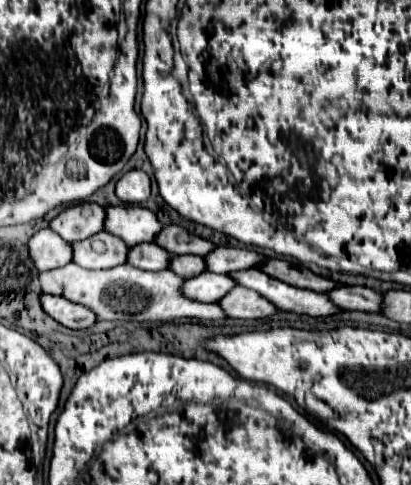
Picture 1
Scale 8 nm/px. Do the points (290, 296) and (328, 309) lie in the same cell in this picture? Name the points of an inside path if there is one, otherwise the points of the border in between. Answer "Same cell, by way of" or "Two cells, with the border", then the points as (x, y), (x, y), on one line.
Same cell, by way of (309, 302)

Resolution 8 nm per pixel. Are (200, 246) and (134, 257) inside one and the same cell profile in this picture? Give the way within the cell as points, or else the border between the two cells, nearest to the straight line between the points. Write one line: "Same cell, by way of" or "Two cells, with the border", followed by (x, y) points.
Two cells, with the border (155, 242), (157, 245), (160, 245), (162, 248), (165, 248), (167, 251), (169, 251), (170, 254), (173, 254), (174, 256)

